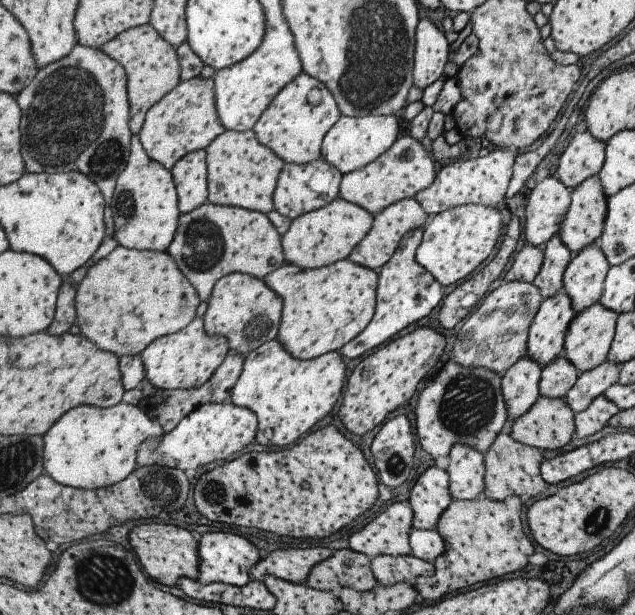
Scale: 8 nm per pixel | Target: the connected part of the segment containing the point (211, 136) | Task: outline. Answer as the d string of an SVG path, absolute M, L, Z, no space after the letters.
M194 77L181 81L149 109L138 135L147 154L171 171L182 156L205 150L225 131L226 128L220 123L216 110L213 78Z

